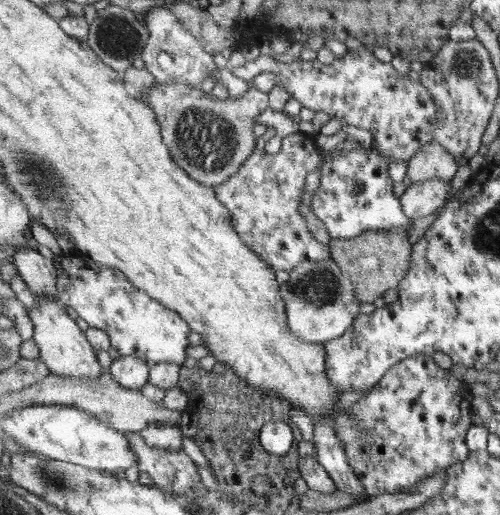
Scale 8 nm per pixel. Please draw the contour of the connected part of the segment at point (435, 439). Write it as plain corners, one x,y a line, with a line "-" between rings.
432,356
407,357
393,366
350,408
350,420
336,428
348,463
368,494
373,497
409,491
449,465
466,461
471,454
466,438
473,426
475,406
471,402
475,396
471,384
453,370
439,368

